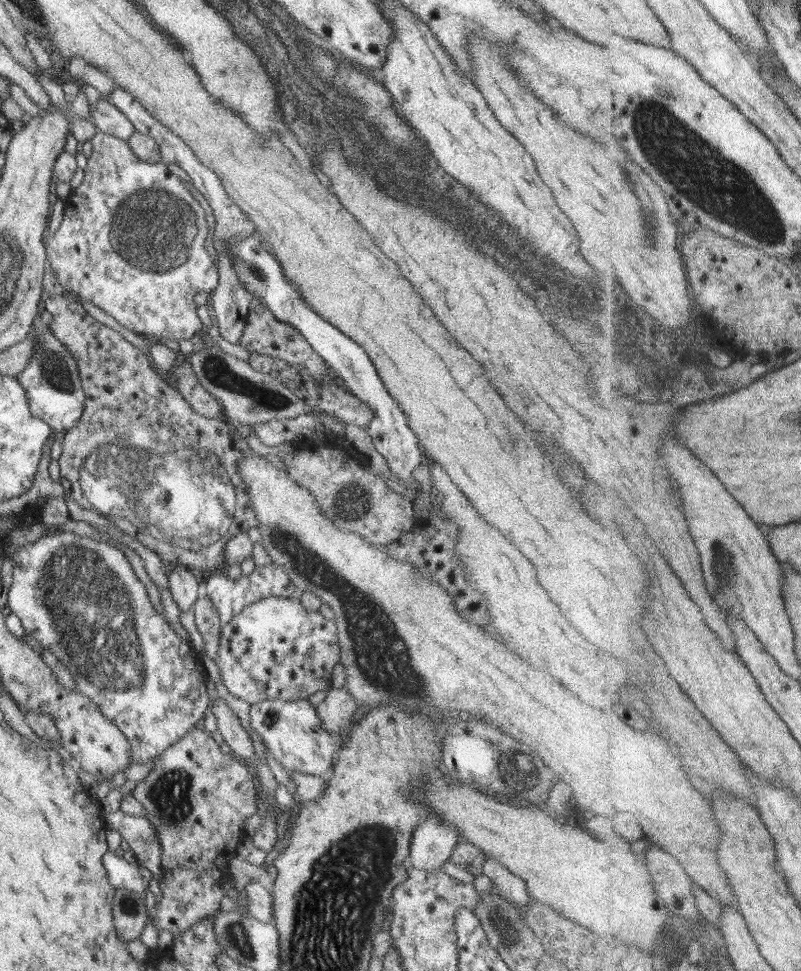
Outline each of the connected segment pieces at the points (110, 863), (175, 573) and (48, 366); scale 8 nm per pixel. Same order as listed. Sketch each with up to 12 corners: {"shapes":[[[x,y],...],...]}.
{"shapes":[[[108,851],[102,864],[114,889],[144,895],[138,865]],[[175,565],[169,590],[180,612],[198,598],[200,575]],[[49,326],[16,376],[32,417],[72,429],[86,401],[76,359]]]}

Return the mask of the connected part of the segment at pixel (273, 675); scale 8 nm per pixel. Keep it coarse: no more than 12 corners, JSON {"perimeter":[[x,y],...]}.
{"perimeter":[[296,597],[221,626],[216,666],[251,705],[332,685],[335,619]]}

